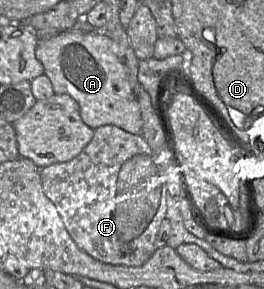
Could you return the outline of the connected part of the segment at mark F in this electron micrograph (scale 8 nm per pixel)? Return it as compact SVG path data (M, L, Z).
M106 125L94 132L94 137L84 150L73 160L49 166L40 172L42 188L46 197L56 207L63 223L77 246L99 260L127 265L141 265L146 262L157 246L157 232L162 218L167 212L167 174L155 163L154 154L143 136L133 135L116 126Z

